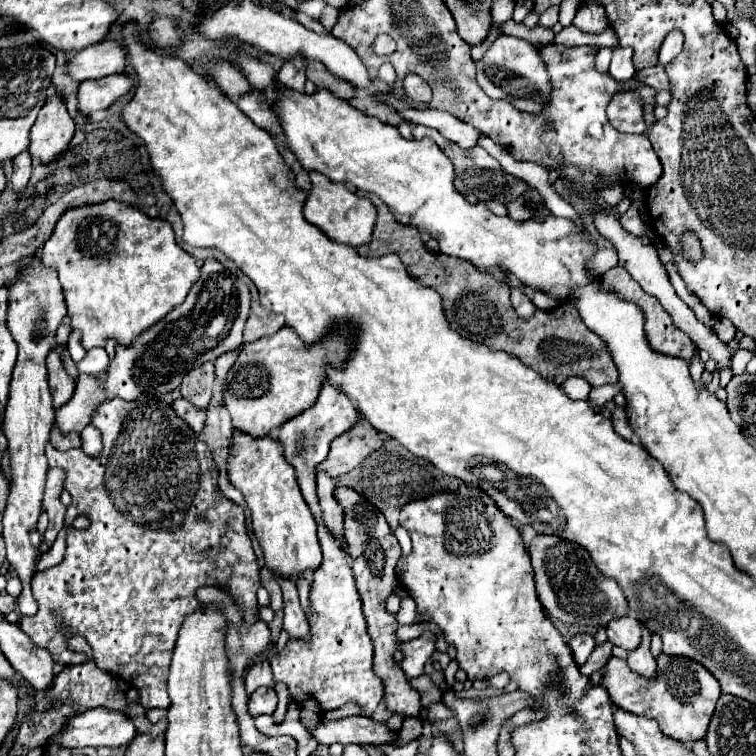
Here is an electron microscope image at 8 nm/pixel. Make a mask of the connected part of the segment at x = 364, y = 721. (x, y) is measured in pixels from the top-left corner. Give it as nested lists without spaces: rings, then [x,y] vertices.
[[[350,716],[340,718],[332,722],[320,720],[316,728],[308,730],[312,738],[316,738],[318,744],[332,746],[332,744],[392,744],[396,738],[396,732],[392,732],[386,724],[378,724],[372,718],[364,716]]]

